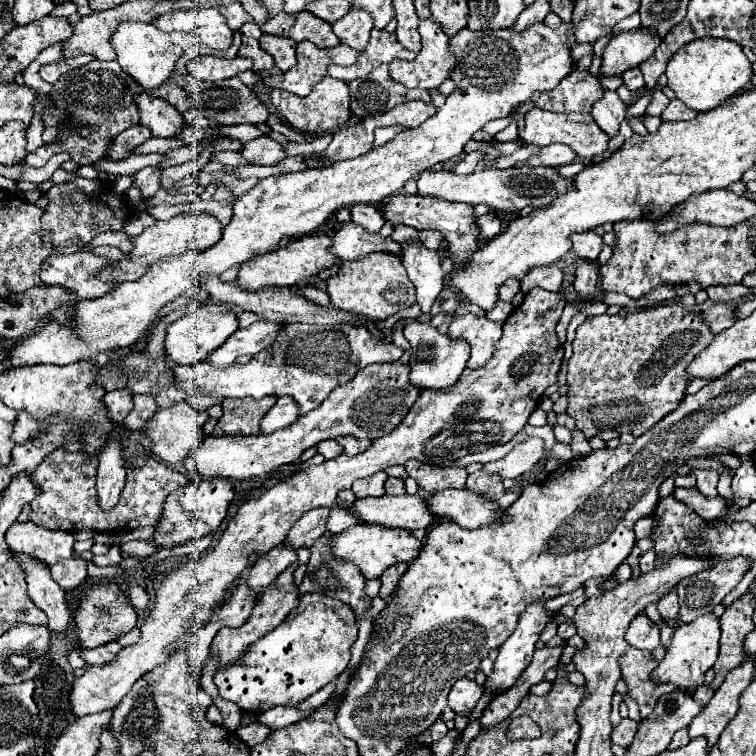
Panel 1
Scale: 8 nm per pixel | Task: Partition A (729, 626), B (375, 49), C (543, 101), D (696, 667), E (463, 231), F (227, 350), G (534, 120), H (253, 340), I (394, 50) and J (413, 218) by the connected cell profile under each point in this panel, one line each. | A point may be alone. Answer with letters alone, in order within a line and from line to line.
A
B I
C
D
E J
F H
G

